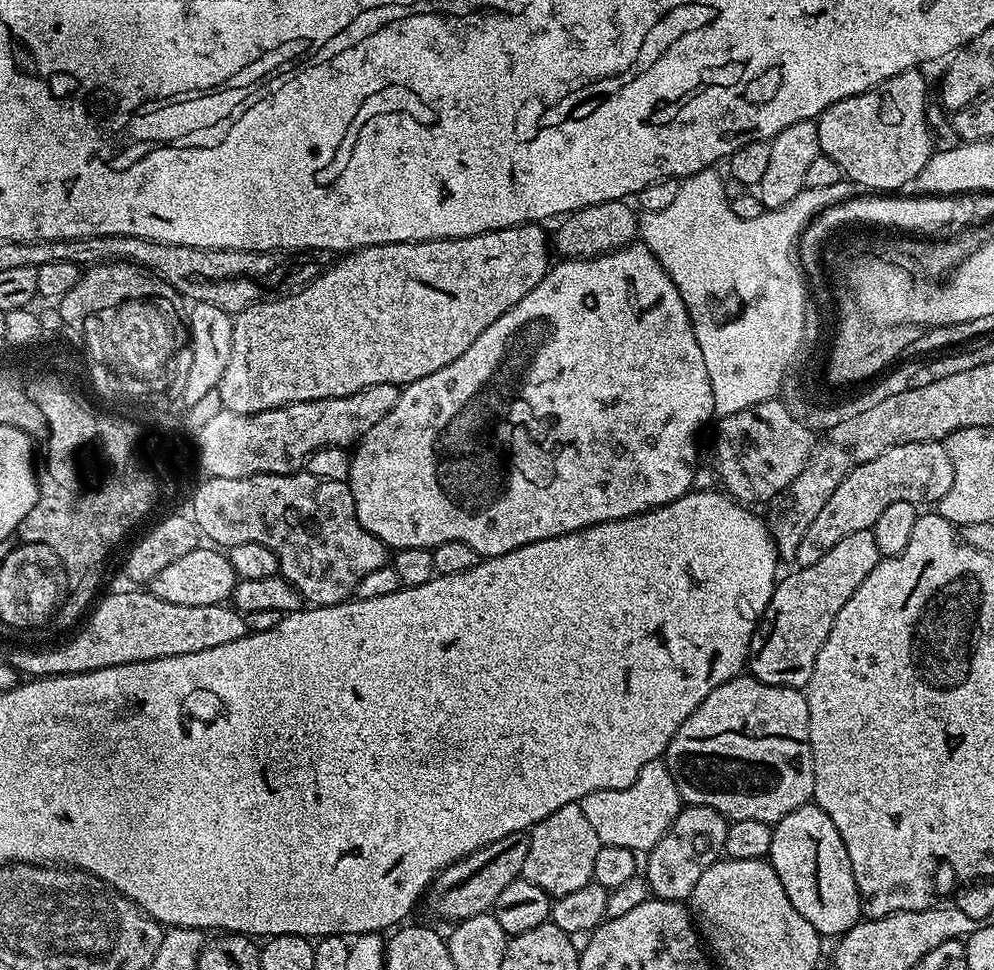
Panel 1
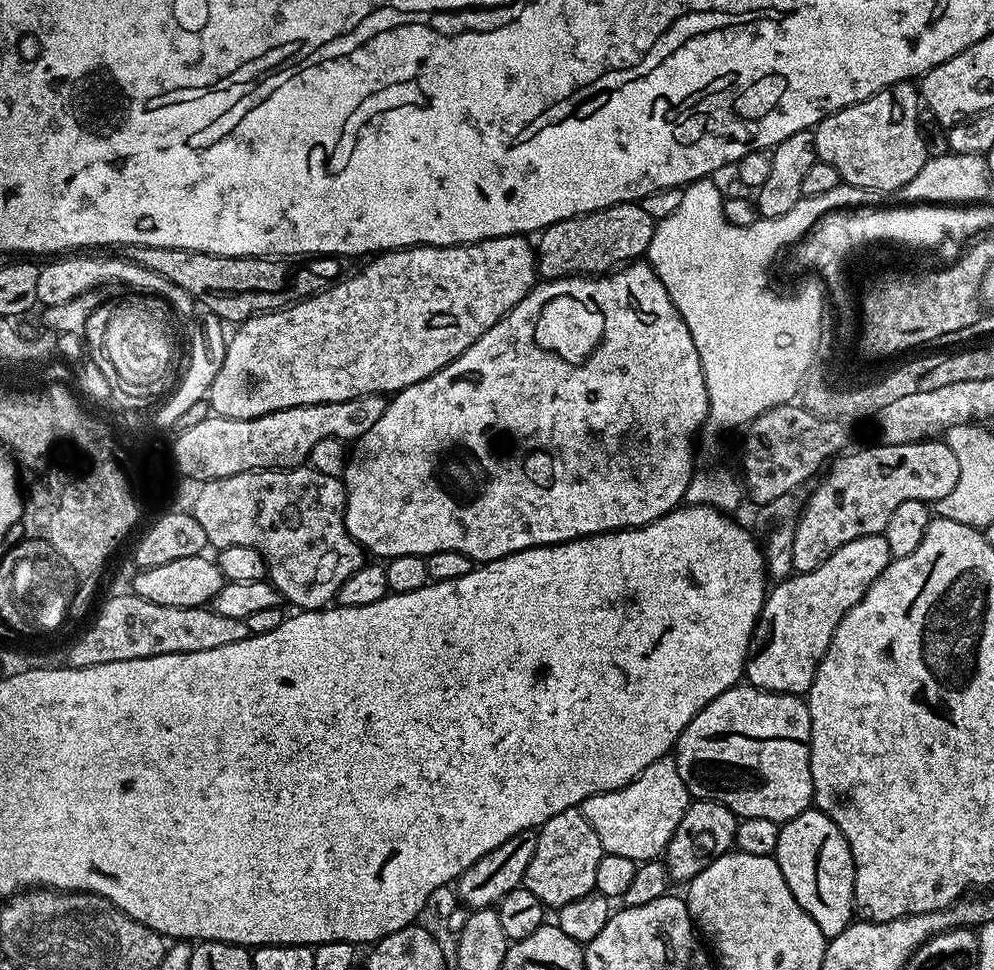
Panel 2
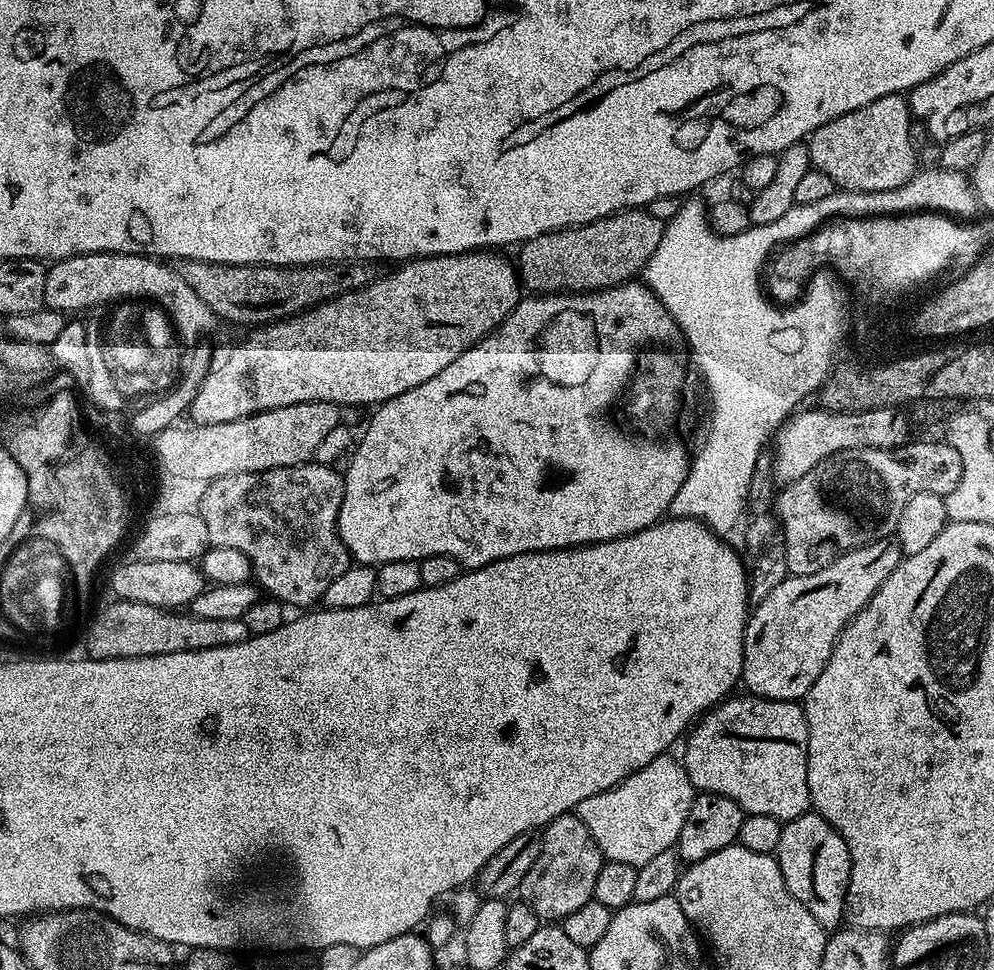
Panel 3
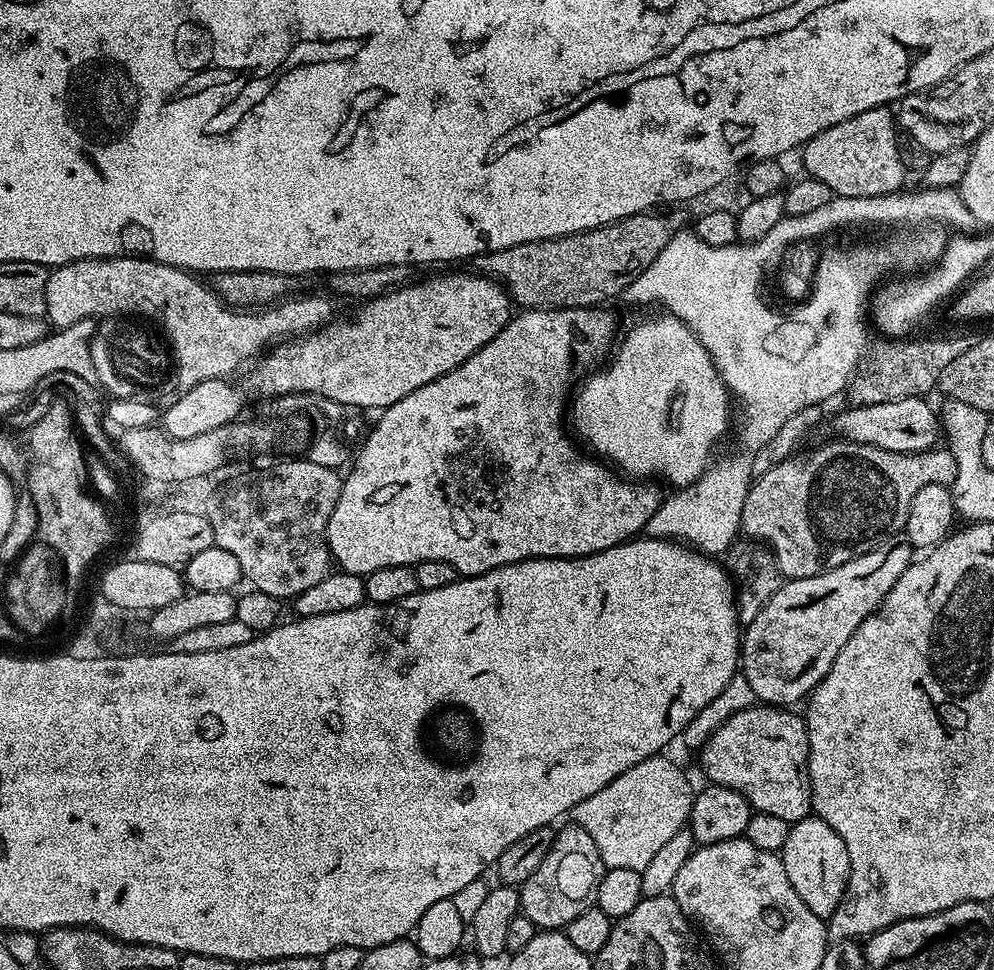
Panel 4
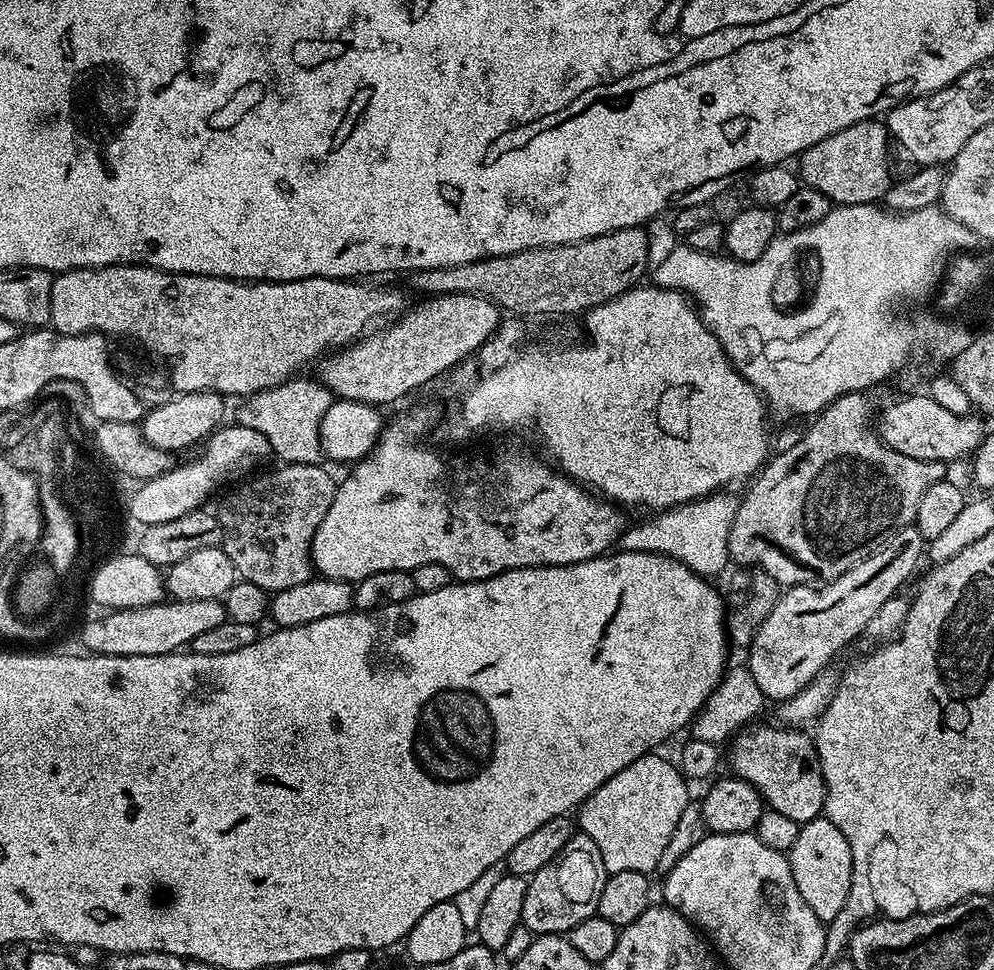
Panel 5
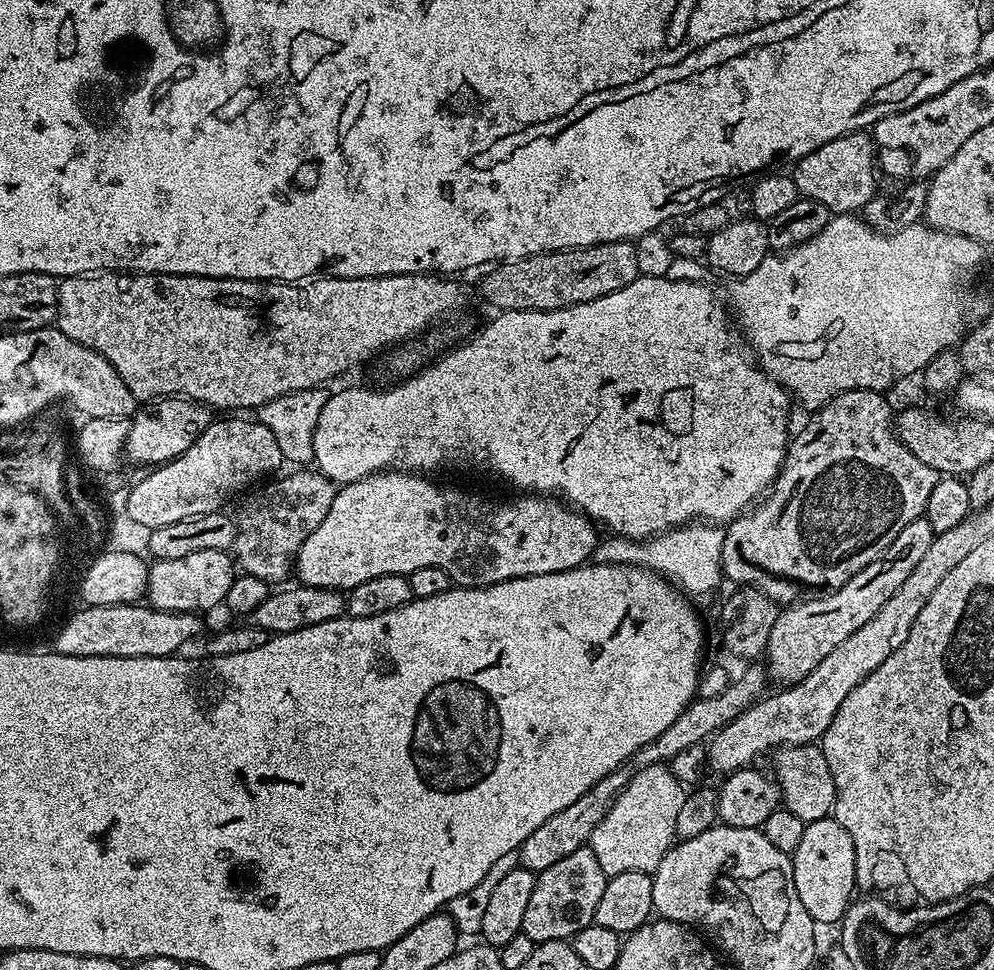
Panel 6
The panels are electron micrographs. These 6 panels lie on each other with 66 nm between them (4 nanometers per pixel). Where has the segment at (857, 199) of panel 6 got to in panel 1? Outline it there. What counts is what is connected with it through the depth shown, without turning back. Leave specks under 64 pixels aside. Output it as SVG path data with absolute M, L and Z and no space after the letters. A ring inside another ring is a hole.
M920 70L903 72L862 94L842 98L842 102L834 102L816 120L821 153L834 158L845 177L861 189L879 194L895 193L903 189L900 188L903 184L911 185L932 156L934 137L928 126L930 97L922 73Z

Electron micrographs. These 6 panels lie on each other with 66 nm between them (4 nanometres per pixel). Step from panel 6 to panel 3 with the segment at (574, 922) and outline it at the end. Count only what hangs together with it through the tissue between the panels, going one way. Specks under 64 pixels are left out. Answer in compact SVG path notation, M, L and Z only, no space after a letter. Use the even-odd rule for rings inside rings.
M576 814L559 816L542 829L542 850L538 858L526 870L518 889L519 899L544 922L562 922L574 910L586 906L594 894L594 882L598 882L598 870L606 863L590 830Z

